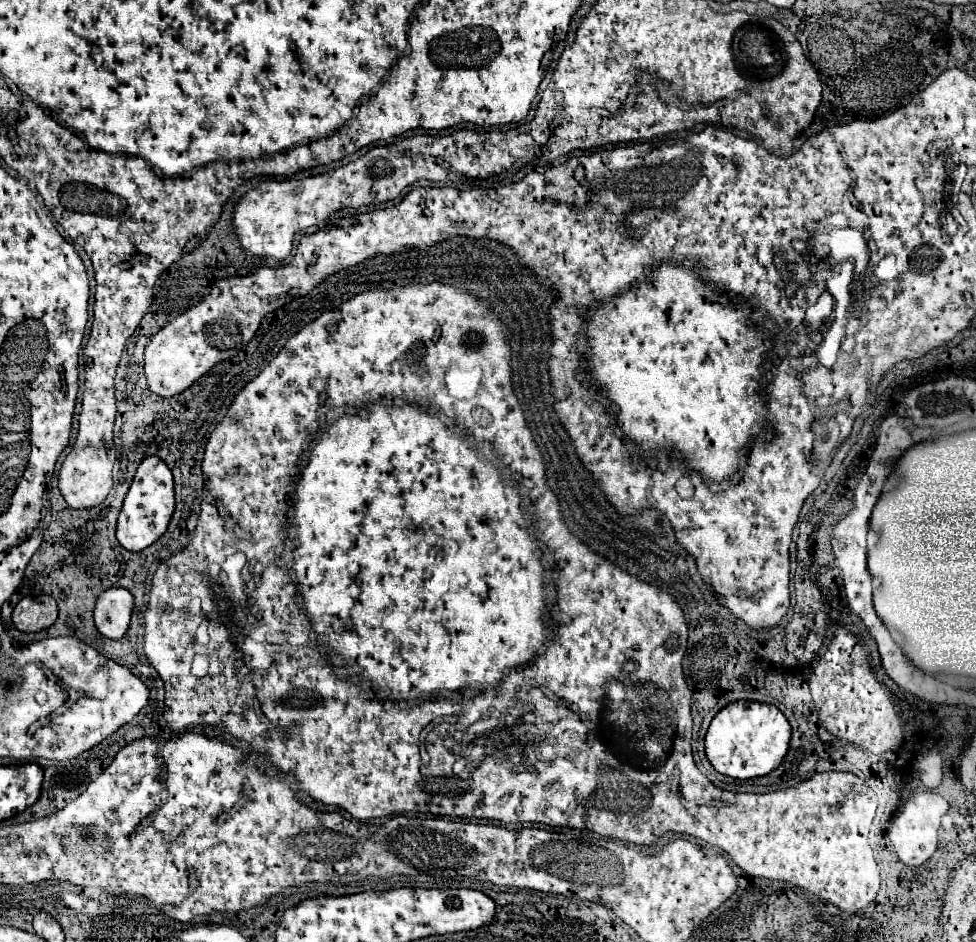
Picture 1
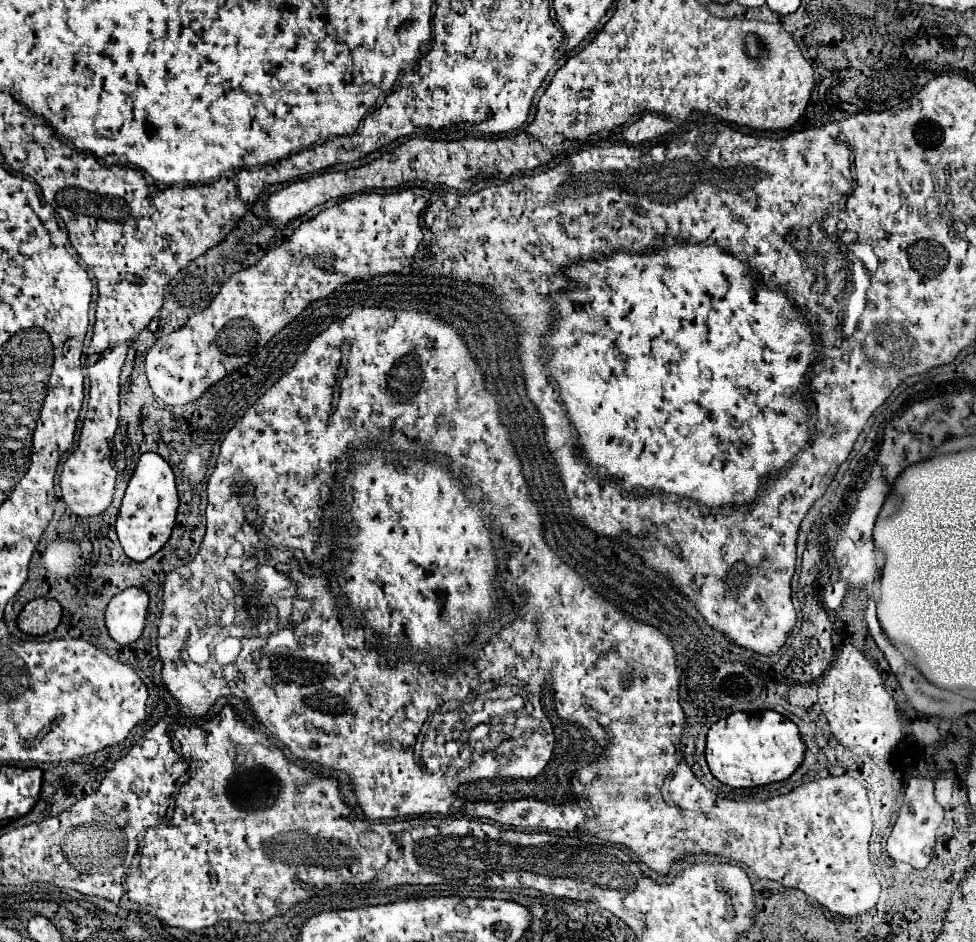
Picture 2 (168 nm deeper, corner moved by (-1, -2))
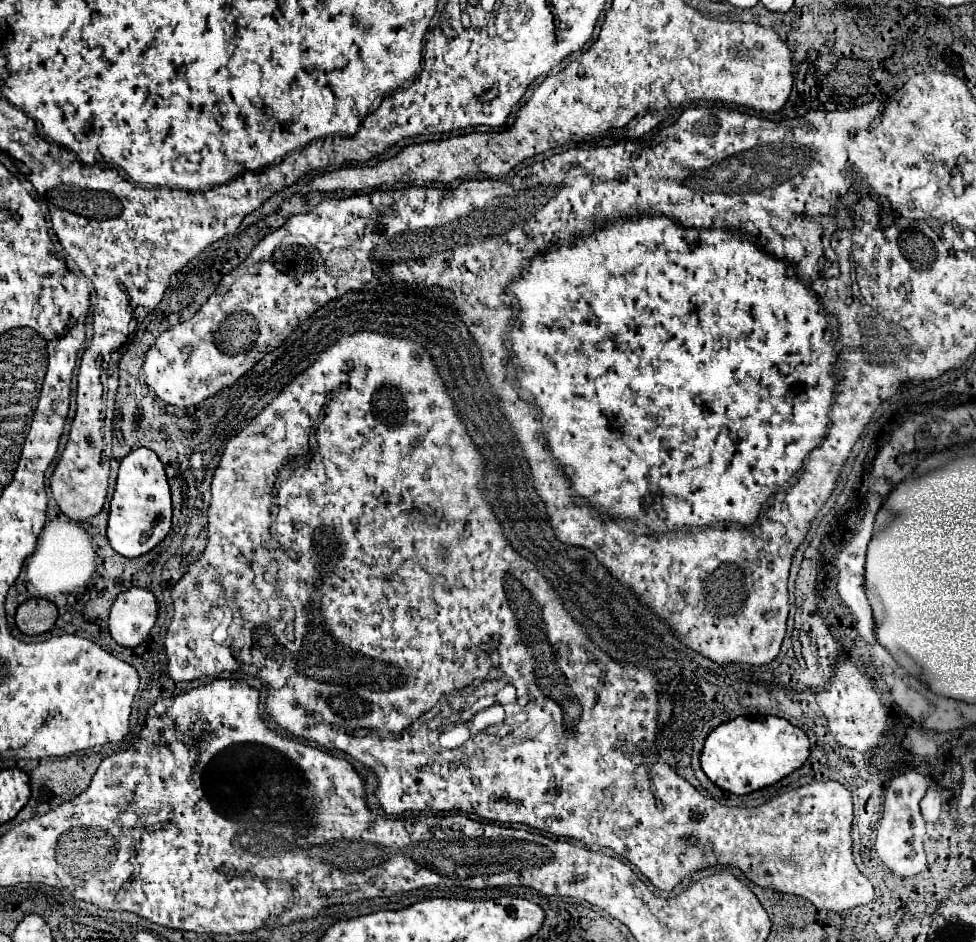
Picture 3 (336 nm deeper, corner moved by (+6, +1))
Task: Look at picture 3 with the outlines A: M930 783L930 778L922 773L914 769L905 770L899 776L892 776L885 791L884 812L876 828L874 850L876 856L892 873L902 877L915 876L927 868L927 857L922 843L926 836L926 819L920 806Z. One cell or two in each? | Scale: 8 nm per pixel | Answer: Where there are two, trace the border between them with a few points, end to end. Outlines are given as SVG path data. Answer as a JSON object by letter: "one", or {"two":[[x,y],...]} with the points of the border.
{"A":"one"}

